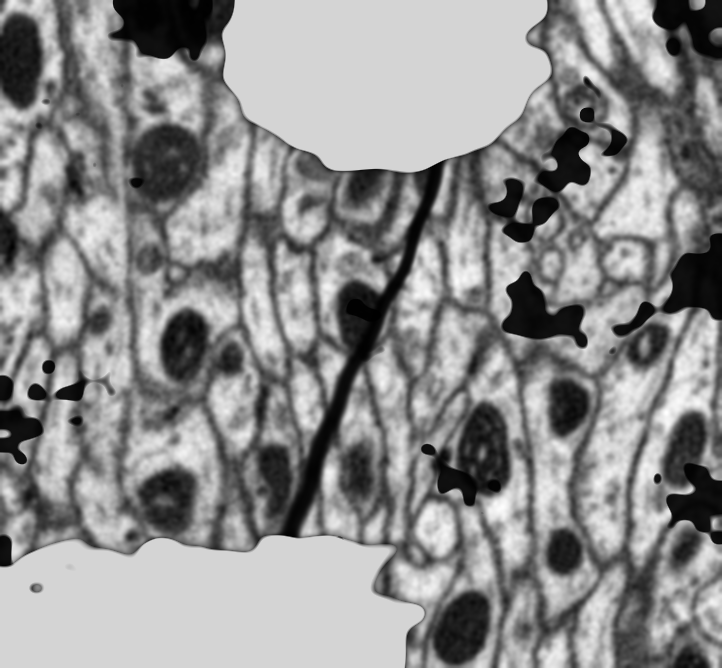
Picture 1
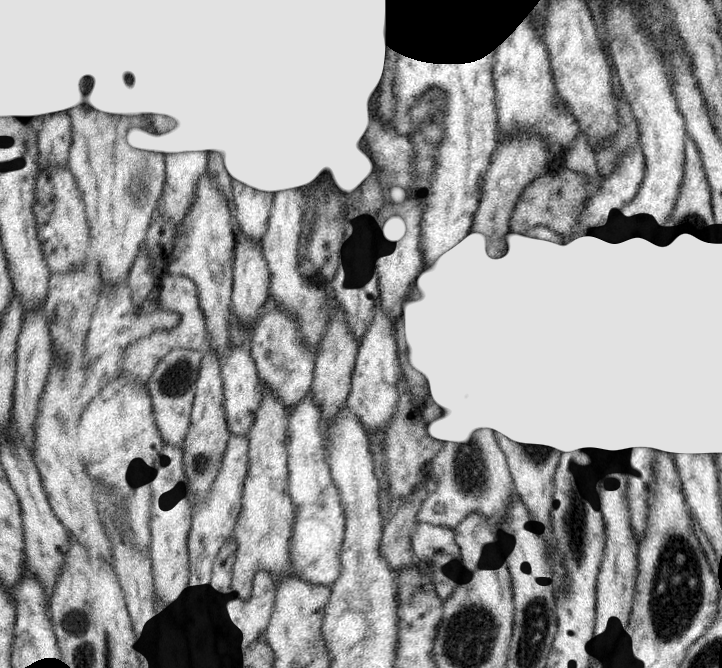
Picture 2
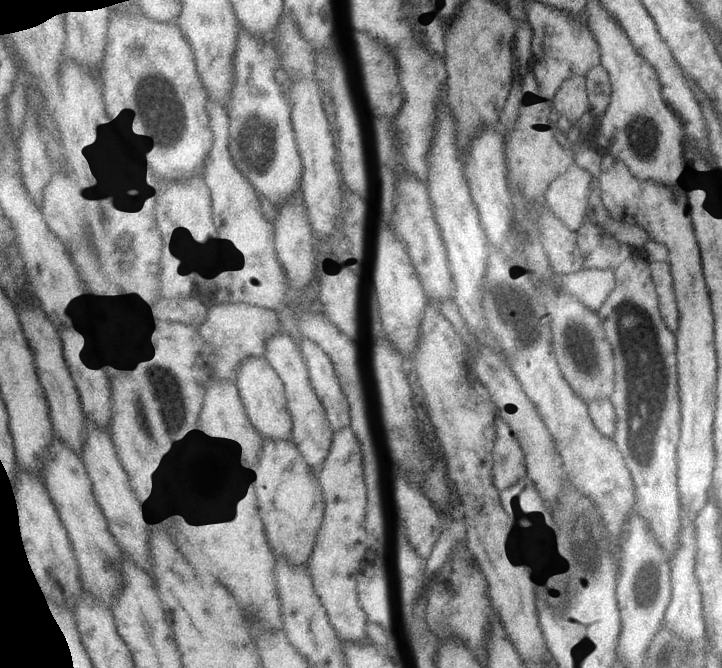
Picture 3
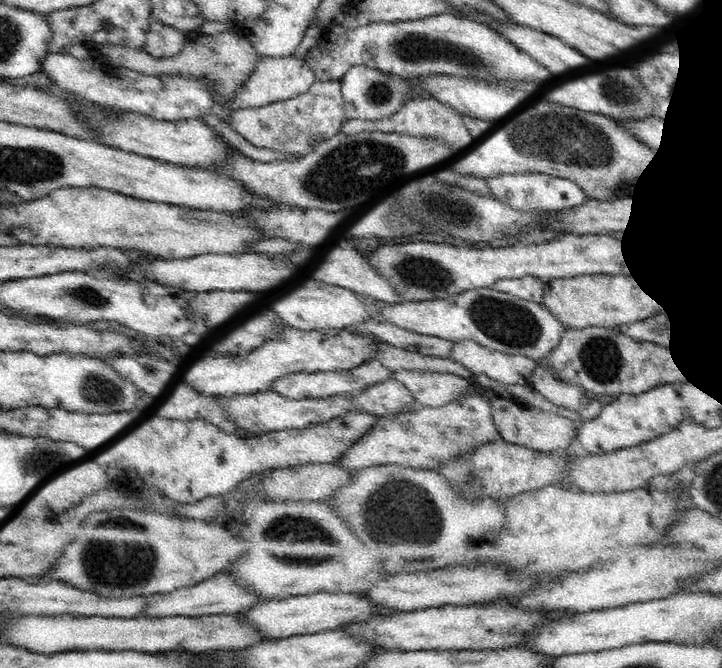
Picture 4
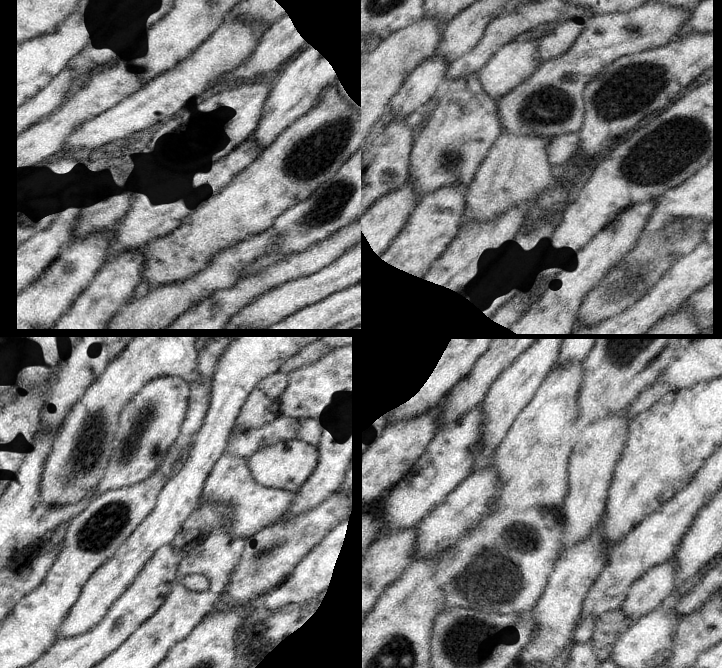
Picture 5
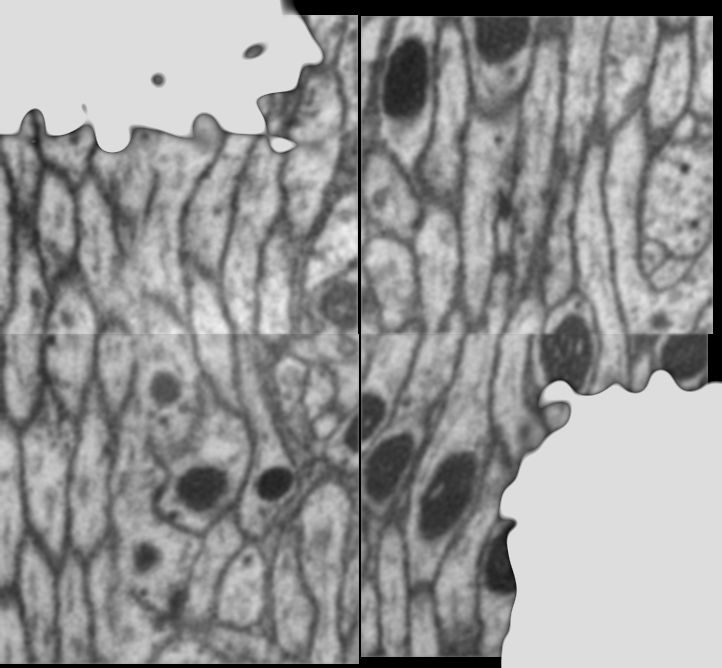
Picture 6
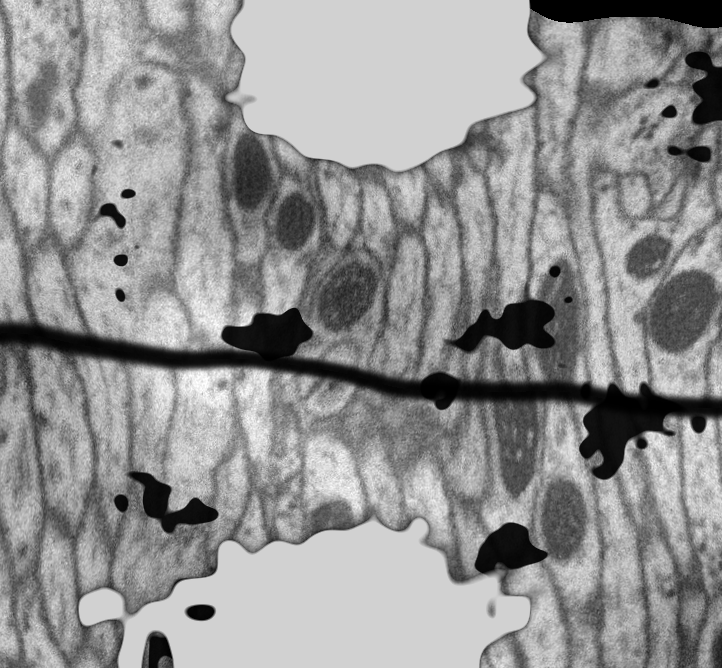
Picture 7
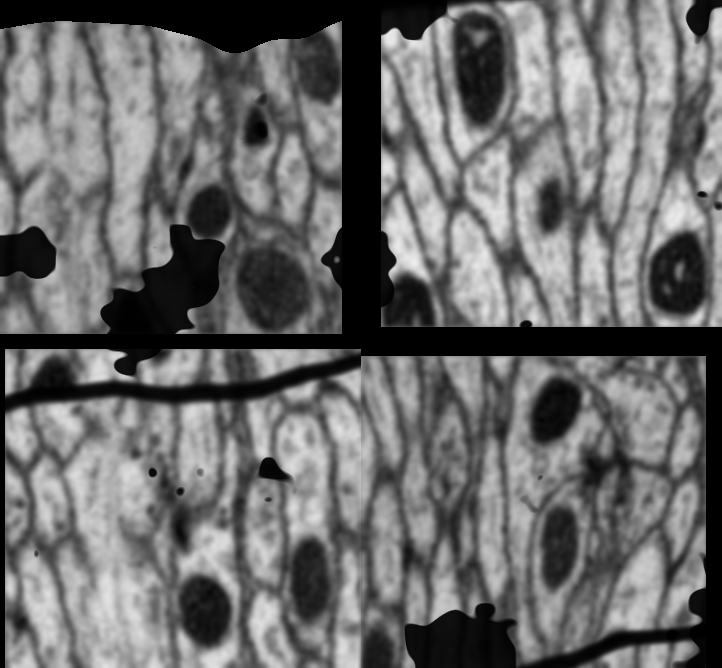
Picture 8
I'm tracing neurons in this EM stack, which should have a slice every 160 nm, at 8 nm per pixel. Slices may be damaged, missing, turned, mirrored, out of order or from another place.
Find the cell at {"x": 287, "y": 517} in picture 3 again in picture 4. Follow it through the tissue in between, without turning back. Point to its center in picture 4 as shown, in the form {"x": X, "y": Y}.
{"x": 427, "y": 436}

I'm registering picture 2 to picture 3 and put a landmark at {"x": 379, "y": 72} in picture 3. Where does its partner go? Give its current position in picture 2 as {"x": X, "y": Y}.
{"x": 435, "y": 103}

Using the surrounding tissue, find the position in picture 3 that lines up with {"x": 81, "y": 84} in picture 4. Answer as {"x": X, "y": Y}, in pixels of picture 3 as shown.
{"x": 505, "y": 32}

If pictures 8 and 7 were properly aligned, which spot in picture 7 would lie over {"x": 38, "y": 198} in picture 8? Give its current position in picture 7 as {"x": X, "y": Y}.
{"x": 91, "y": 201}

